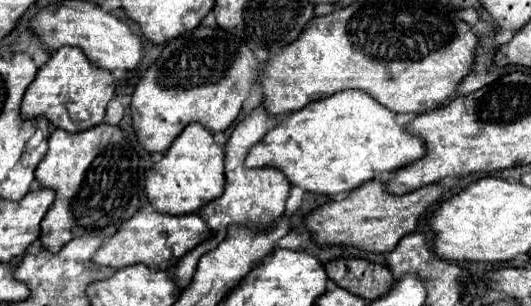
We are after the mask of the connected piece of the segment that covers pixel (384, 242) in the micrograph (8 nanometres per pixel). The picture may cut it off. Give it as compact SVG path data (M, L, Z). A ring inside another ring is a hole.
M369 180L357 190L353 190L347 198L319 206L305 218L305 226L319 246L345 244L369 252L391 252L405 234L411 234L417 228L425 212L429 212L429 208L441 200L443 192L443 186L429 184L419 190L397 196L387 190L387 184L383 180Z

